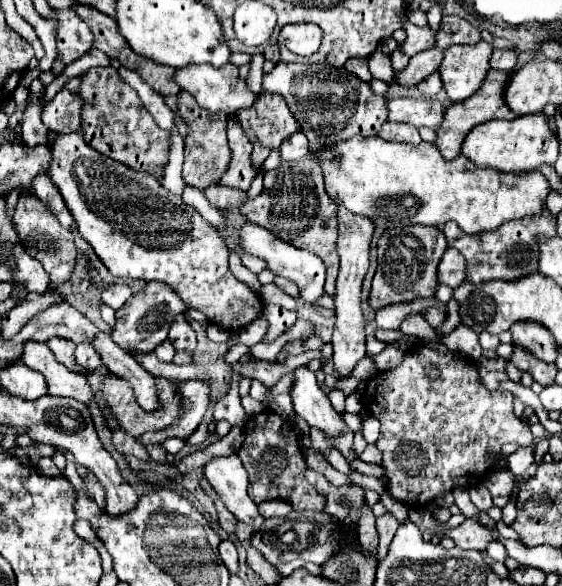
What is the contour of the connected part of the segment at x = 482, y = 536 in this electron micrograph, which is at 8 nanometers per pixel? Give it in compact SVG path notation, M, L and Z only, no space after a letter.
M467 518L457 528L439 532L437 536L447 536L447 538L451 538L455 542L455 546L459 546L459 548L473 548L473 550L485 550L489 540L493 538L487 528L483 528L481 524L477 524L471 518Z

